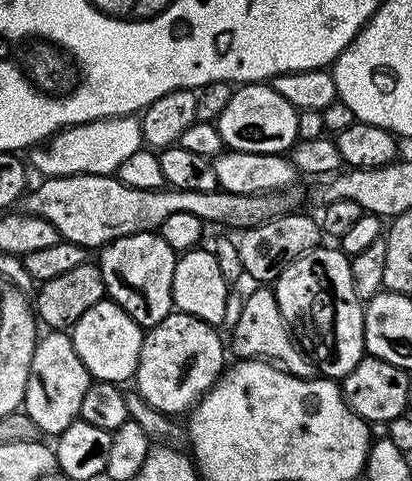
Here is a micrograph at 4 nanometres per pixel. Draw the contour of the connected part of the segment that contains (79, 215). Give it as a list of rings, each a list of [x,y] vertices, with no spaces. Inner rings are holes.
[[[94,173],[44,178],[40,182],[33,191],[31,189],[22,197],[18,204],[19,211],[46,219],[56,228],[63,241],[89,250],[101,249],[122,236],[157,231],[166,218],[176,212],[191,212],[206,224],[222,222],[237,230],[245,230],[287,213],[298,200],[294,188],[270,194],[226,193],[219,189],[210,193],[171,188],[150,190],[130,188],[119,177]]]

